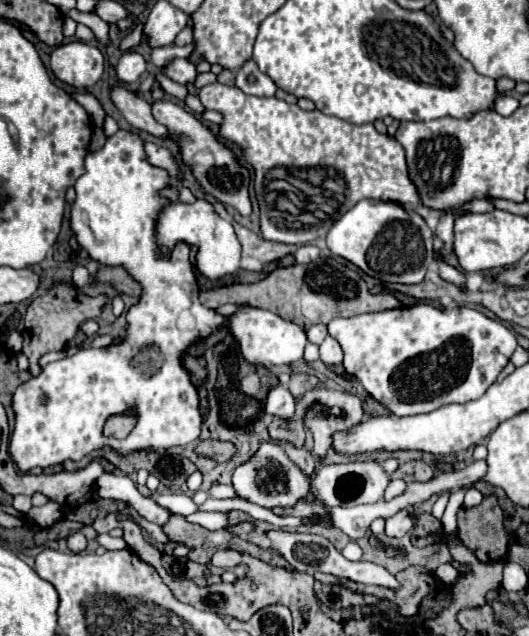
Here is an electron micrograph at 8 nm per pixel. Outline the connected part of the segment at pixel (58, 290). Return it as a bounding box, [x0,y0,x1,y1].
[22,282,106,376]

